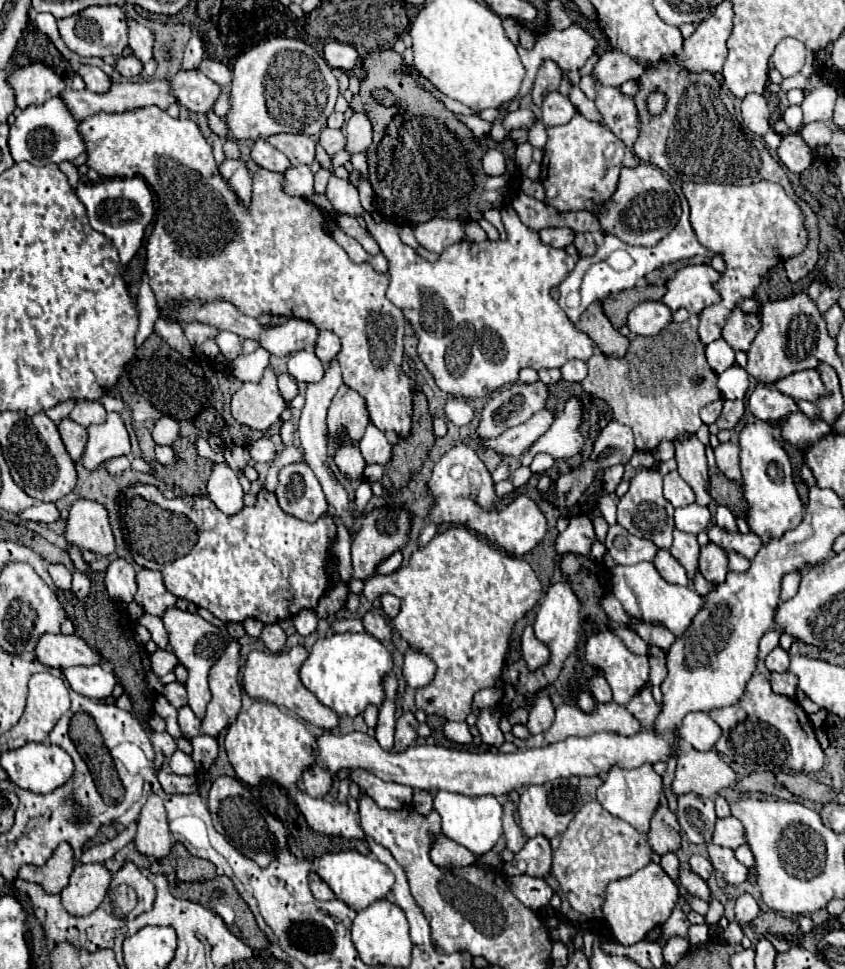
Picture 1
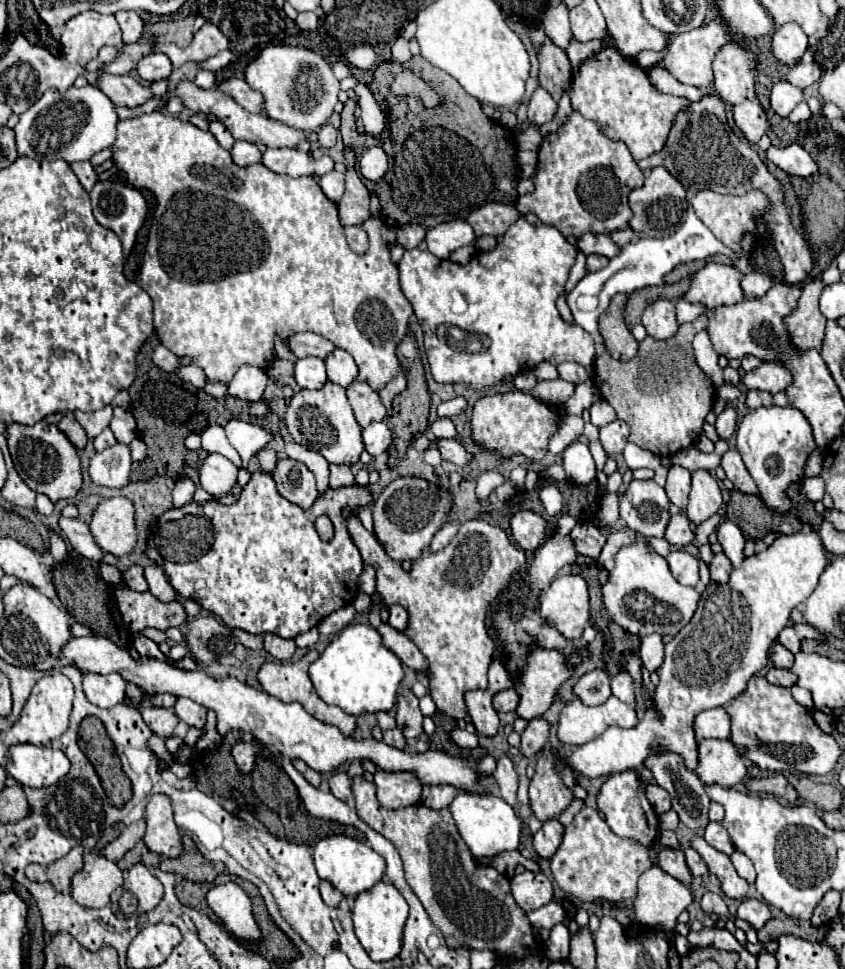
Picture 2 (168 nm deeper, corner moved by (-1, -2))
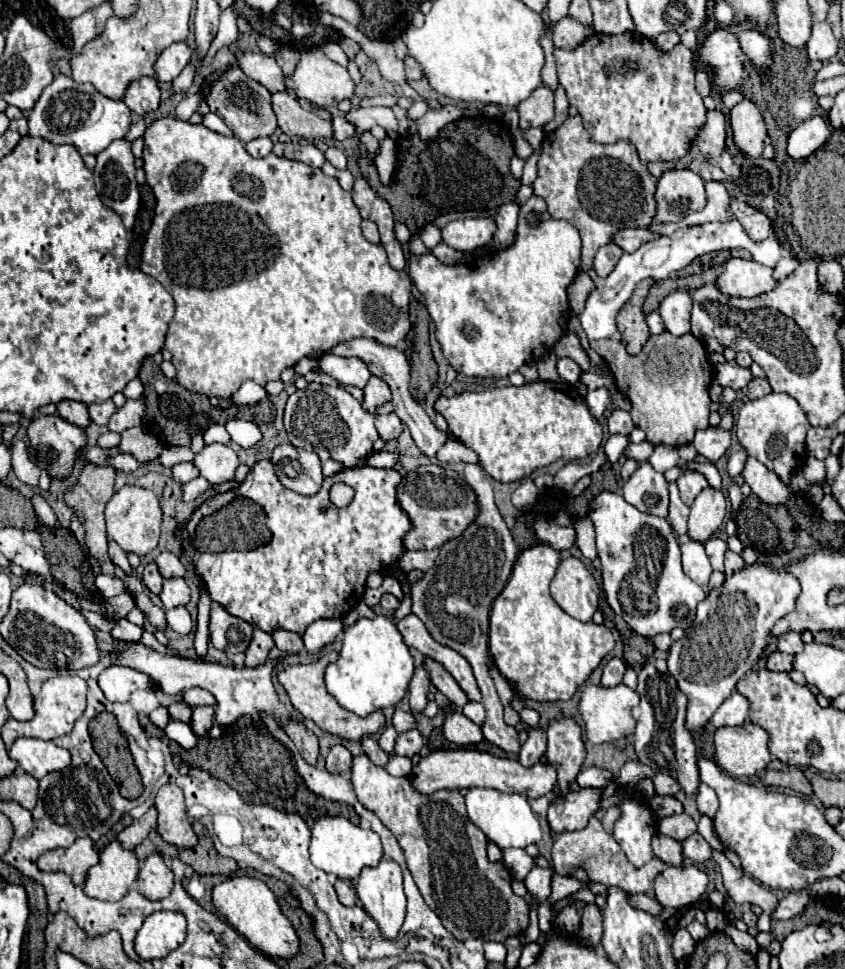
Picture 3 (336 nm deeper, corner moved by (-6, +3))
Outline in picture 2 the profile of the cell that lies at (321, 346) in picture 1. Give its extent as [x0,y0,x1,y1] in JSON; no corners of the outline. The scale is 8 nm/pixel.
[325,348,359,388]

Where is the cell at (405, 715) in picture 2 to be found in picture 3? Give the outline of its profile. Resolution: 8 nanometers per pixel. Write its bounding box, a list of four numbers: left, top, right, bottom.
[408,667,430,715]

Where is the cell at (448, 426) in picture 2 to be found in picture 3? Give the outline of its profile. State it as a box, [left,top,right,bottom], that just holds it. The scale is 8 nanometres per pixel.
[436,381,602,483]

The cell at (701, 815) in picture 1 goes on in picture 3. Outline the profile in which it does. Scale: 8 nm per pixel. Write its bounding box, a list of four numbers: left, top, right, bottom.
[632,663,700,797]

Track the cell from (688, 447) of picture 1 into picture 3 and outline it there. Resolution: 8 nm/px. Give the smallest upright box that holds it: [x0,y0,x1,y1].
[688,485,726,543]

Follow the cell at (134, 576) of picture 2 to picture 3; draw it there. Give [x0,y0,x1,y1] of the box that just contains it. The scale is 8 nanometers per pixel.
[142,561,162,593]

